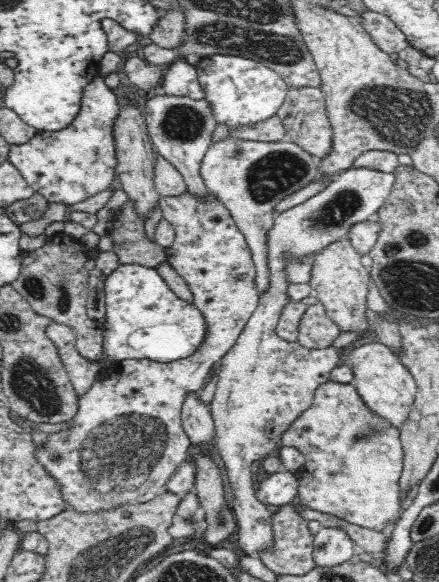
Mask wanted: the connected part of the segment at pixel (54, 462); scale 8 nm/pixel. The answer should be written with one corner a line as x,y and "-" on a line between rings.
191,193
184,194
183,196
170,196
160,198
159,207
162,212
162,216
165,220
168,220
175,229
176,235
171,246
166,248
166,260
168,263
175,268
177,274
179,274
191,289
194,296
194,305
201,311
203,317
205,317
205,338
203,342
199,344
197,350
187,356
187,358
174,360
173,362
155,362
149,359
129,359
122,360
119,362
113,362
111,364
112,370
109,371
107,376
100,381
95,381
91,384
91,388
87,392
78,395
77,400
77,412
75,416
67,422
67,428
63,430
57,430
57,432
47,433
47,440
45,444
36,444
35,450
33,450
33,455
35,459
42,464
43,467
47,469
47,473
54,478
58,483
59,493
61,494
61,499
66,504
67,509
75,510
78,514
99,514
99,512
111,512
115,508
137,506
137,504
147,503
149,500
154,500
155,496
161,495
166,492
166,483
171,476
177,472
177,469
181,464
185,464
187,458
187,450
191,446
191,439
188,434
184,431
181,422
181,404
183,404
183,398
187,392
195,392
202,389
205,385
205,378
207,374
211,372
213,364
219,362
231,350
231,347
236,343
238,336
243,332
244,326
253,314
253,311
257,308
259,304
259,293
256,289
255,278
256,278
256,268
251,256
251,251
247,246
245,237
243,233
239,231
237,225
235,224
234,218
231,213
225,208
213,195
209,195
206,199
197,199
197,197
191,195

